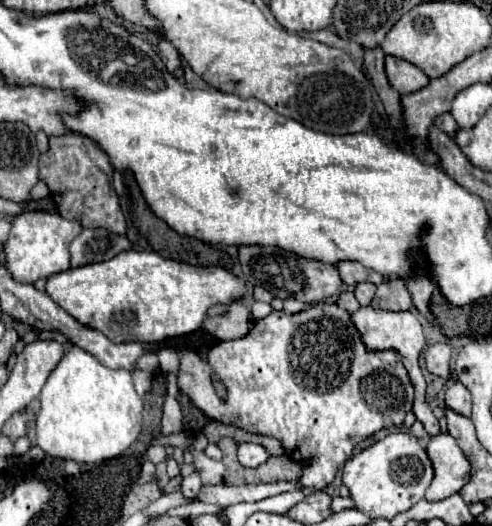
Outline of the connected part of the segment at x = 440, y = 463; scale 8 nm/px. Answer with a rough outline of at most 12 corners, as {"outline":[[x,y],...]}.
{"outline":[[450,434],[432,436],[426,452],[434,480],[426,500],[466,486],[470,462]]}

